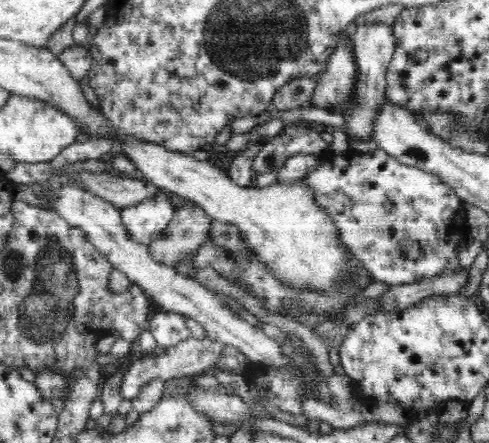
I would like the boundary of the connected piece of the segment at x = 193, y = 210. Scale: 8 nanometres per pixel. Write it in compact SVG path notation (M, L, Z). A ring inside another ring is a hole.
M193 204L176 208L160 238L148 245L150 255L164 265L174 266L188 252L209 240L212 219L202 207L194 207Z

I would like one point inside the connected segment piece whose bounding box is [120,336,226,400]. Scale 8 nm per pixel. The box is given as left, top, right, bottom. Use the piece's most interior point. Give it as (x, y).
(194, 356)

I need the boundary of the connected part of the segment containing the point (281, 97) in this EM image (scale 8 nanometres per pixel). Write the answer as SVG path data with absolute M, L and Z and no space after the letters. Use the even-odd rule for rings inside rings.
M300 76L290 82L284 83L271 100L271 108L278 110L294 110L304 106L312 99L316 88L316 79L310 76Z

